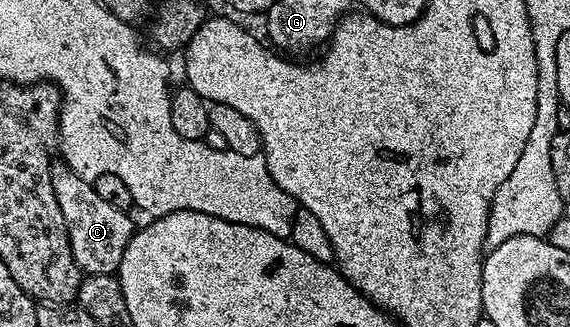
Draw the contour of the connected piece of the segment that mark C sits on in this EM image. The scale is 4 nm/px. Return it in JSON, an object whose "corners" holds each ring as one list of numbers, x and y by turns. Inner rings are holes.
{"corners":[[59,162,52,167,53,190,57,194,57,202,61,206,61,214,65,214,69,246,73,250,73,258,79,271,89,276,115,276,121,266,121,258,125,254,125,246,129,246,131,235,137,231,137,224,127,217,128,213,117,206,109,206,102,198,97,198,97,190,90,180,82,180,72,168]]}

